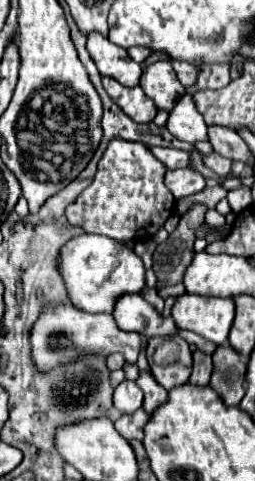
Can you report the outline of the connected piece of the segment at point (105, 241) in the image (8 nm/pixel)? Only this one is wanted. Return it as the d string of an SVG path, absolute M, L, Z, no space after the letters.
M79 235L67 241L57 255L57 269L65 281L71 303L87 313L111 313L117 297L125 293L139 293L145 287L143 261L121 241L101 235Z

